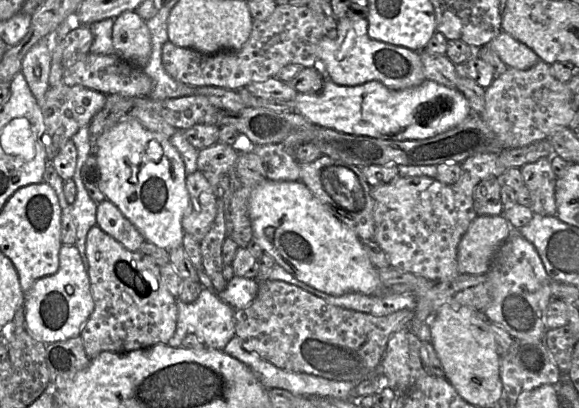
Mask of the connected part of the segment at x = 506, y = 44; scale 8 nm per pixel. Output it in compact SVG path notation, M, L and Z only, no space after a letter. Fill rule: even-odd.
M504 31L494 37L489 45L511 68L527 70L540 60L535 51Z

